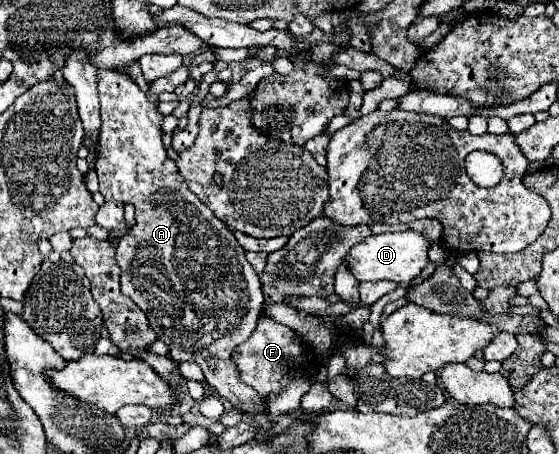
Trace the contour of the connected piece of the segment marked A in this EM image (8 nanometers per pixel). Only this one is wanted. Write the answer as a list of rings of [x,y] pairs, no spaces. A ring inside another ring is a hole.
[[[119,68],[99,70],[97,88],[101,98],[101,128],[97,142],[95,172],[99,176],[99,190],[105,200],[129,202],[135,206],[135,228],[129,240],[117,242],[117,264],[121,266],[121,292],[129,296],[149,318],[149,326],[157,332],[159,340],[169,346],[169,354],[175,362],[191,360],[197,362],[205,374],[205,380],[223,396],[227,402],[243,408],[249,414],[261,414],[257,418],[259,430],[267,432],[271,422],[265,418],[265,404],[247,384],[239,380],[239,372],[231,360],[235,346],[245,342],[257,320],[261,318],[263,292],[257,272],[245,258],[245,250],[235,240],[233,232],[225,222],[215,218],[211,210],[187,188],[179,176],[175,162],[167,156],[163,146],[163,114],[157,104],[135,84],[135,80]]]

